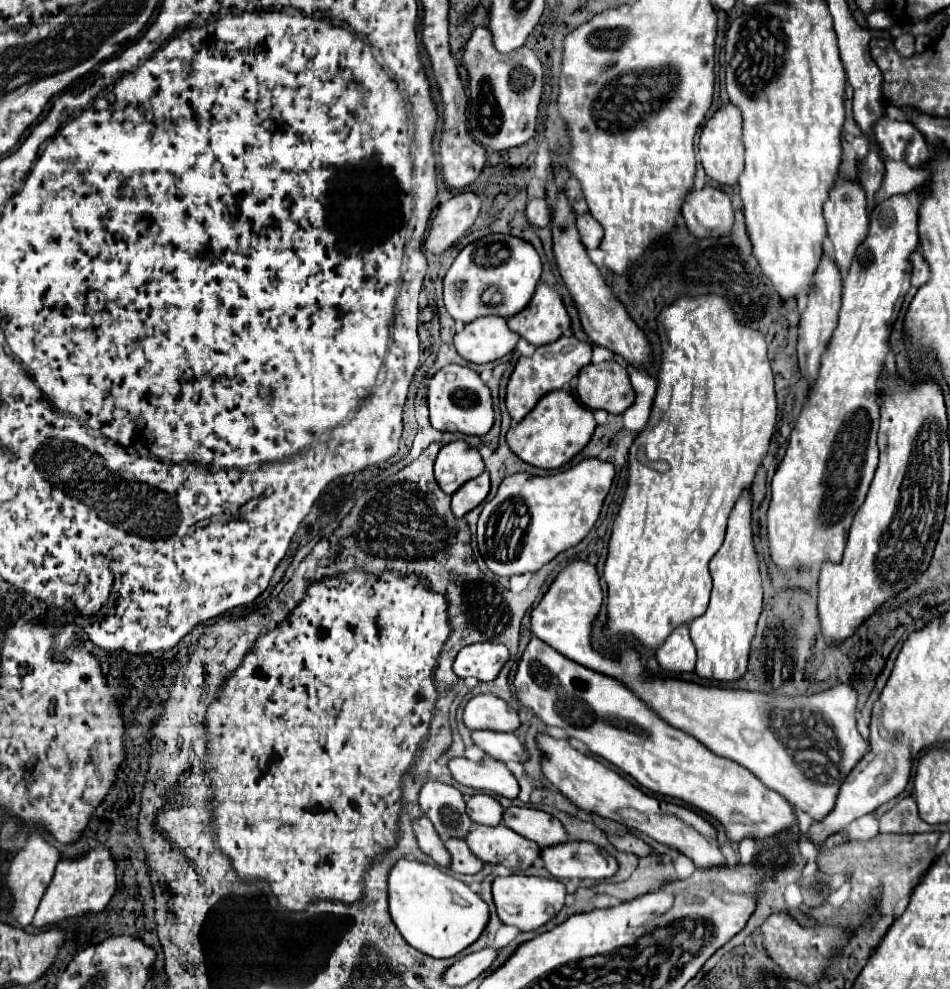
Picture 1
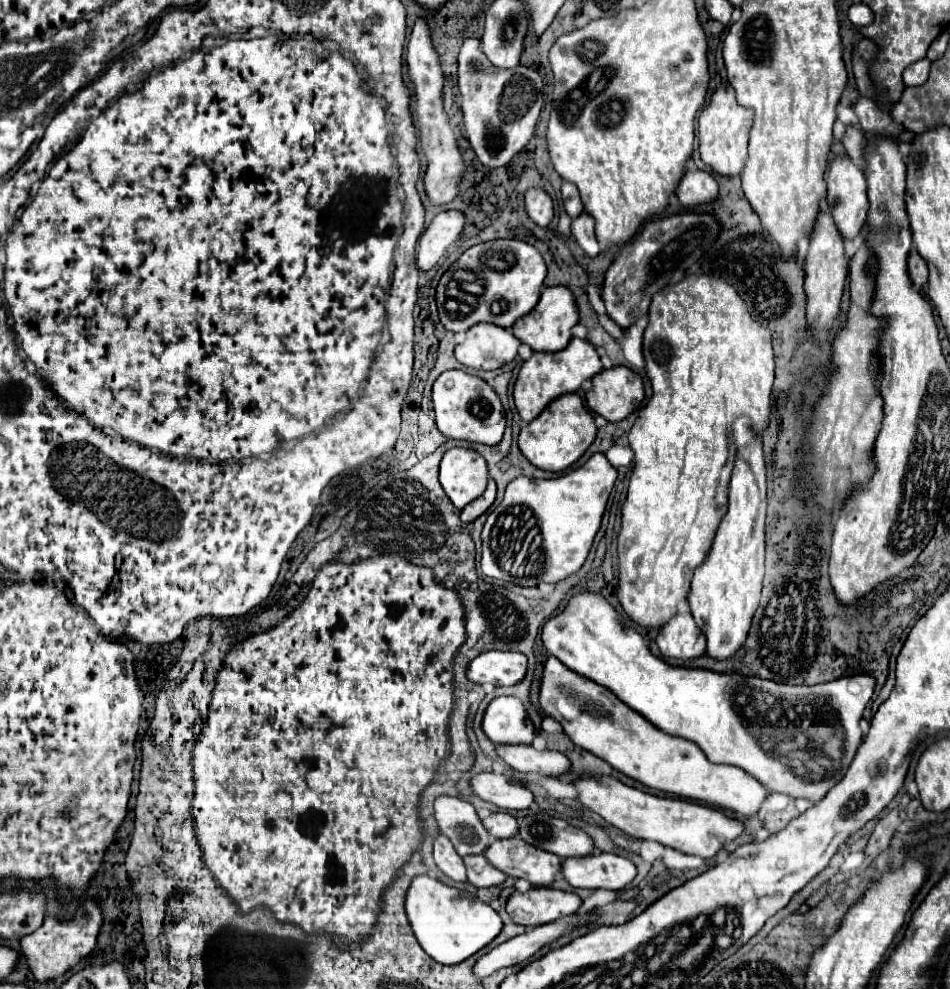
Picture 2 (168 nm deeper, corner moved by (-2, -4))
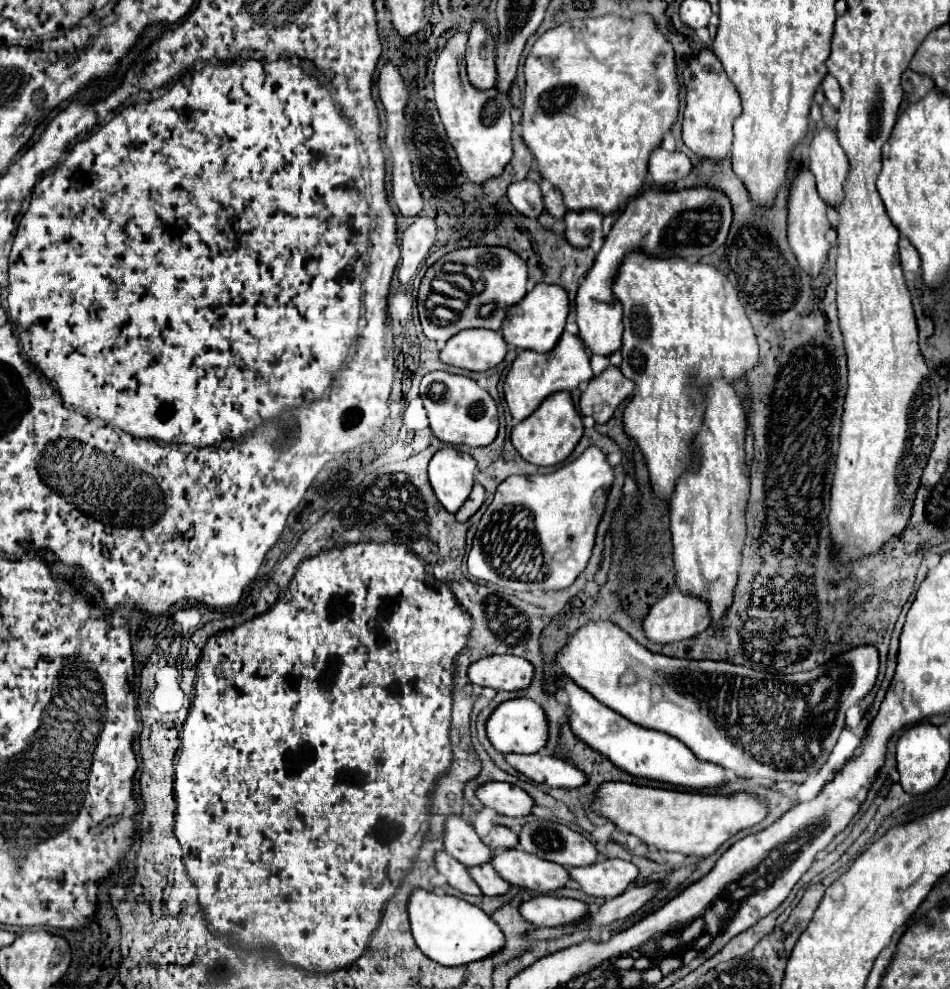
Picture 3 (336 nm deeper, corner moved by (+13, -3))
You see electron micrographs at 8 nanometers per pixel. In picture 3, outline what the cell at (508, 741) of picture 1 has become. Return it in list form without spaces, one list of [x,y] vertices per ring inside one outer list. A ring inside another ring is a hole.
[[[506,755],[508,763],[530,777],[536,783],[544,783],[548,787],[558,789],[576,789],[588,783],[588,775],[580,771],[576,765],[560,759],[560,757],[546,757],[546,755]]]

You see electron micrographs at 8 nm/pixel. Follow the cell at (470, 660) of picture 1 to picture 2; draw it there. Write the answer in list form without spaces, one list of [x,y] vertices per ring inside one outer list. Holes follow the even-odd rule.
[[[489,650],[473,658],[467,666],[467,678],[475,684],[513,686],[523,680],[527,672],[527,658],[519,652]]]

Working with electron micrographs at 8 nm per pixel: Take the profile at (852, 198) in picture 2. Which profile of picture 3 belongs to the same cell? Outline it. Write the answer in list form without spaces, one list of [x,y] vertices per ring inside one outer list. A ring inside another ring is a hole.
[[[818,127],[812,135],[810,143],[810,171],[816,177],[816,187],[820,197],[832,205],[838,207],[842,201],[842,185],[848,173],[848,159],[844,149],[838,143],[836,131],[830,127]]]

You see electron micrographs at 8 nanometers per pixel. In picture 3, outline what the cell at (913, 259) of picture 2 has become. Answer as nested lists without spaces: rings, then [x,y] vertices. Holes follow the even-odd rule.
[[[900,237],[900,263],[902,263],[902,269],[910,273],[916,273],[920,269],[920,255],[906,237]]]

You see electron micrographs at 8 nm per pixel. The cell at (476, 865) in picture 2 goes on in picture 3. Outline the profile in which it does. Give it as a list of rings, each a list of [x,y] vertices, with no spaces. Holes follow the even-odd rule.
[[[490,863],[482,865],[482,867],[472,867],[468,869],[472,879],[478,883],[478,887],[482,889],[484,895],[488,897],[496,897],[496,895],[506,895],[510,891],[510,883],[504,881],[494,869]]]

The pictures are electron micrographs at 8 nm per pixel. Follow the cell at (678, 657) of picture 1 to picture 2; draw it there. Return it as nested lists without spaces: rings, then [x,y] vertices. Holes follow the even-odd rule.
[[[677,614],[661,628],[657,646],[665,658],[693,660],[705,654],[705,636],[697,630],[691,614]]]

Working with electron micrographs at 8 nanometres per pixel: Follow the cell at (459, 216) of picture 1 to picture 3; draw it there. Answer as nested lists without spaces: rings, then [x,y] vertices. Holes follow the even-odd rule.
[[[418,217],[404,233],[400,241],[400,265],[398,265],[398,279],[402,285],[406,285],[414,273],[418,271],[418,265],[426,259],[432,243],[436,239],[436,223],[430,217]]]

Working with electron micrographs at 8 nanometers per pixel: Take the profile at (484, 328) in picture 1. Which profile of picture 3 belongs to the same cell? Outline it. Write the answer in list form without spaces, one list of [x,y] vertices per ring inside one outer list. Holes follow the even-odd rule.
[[[468,329],[448,339],[440,351],[440,361],[468,371],[486,371],[496,367],[506,355],[506,341],[500,331]]]

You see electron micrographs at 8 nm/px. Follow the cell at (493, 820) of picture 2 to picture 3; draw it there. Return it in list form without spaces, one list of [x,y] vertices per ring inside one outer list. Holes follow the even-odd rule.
[[[494,827],[484,839],[482,839],[492,851],[498,851],[498,849],[514,849],[518,845],[518,835],[508,829],[508,827]]]

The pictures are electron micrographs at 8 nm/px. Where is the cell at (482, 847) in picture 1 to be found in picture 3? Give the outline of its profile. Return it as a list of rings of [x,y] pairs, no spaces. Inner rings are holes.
[[[522,849],[496,851],[492,857],[492,867],[508,883],[534,891],[538,895],[562,889],[570,883],[566,867],[542,861],[540,857],[524,853]]]

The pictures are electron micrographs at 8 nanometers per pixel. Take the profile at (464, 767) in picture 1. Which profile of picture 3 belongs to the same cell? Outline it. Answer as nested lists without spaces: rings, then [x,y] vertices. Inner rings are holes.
[[[486,783],[478,787],[476,795],[486,807],[506,817],[526,817],[534,809],[534,799],[510,783]]]

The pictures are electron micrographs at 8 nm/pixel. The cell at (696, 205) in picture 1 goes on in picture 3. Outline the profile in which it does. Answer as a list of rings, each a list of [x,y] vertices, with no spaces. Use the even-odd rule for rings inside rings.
[[[658,147],[650,153],[648,161],[648,175],[654,185],[666,187],[668,183],[676,183],[678,179],[686,177],[692,169],[692,163],[686,153],[680,151],[666,151],[664,147]]]

